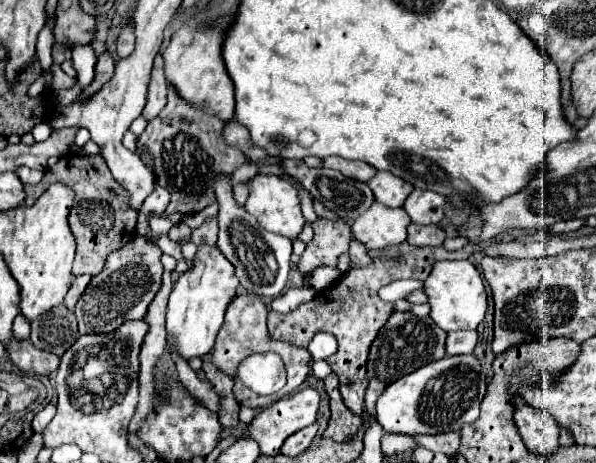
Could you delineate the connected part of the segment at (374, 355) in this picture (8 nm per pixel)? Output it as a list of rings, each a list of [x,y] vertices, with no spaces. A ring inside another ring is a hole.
[[[393,312],[389,316],[389,320],[385,322],[385,326],[379,330],[377,338],[373,340],[373,346],[369,348],[369,358],[367,358],[367,380],[369,380],[369,388],[365,392],[365,406],[367,410],[373,414],[373,406],[381,394],[381,390],[385,390],[385,386],[389,386],[389,382],[395,382],[397,378],[401,378],[403,374],[409,374],[433,360],[441,360],[445,356],[445,338],[447,332],[443,332],[429,316],[427,318],[417,318],[409,312]]]

